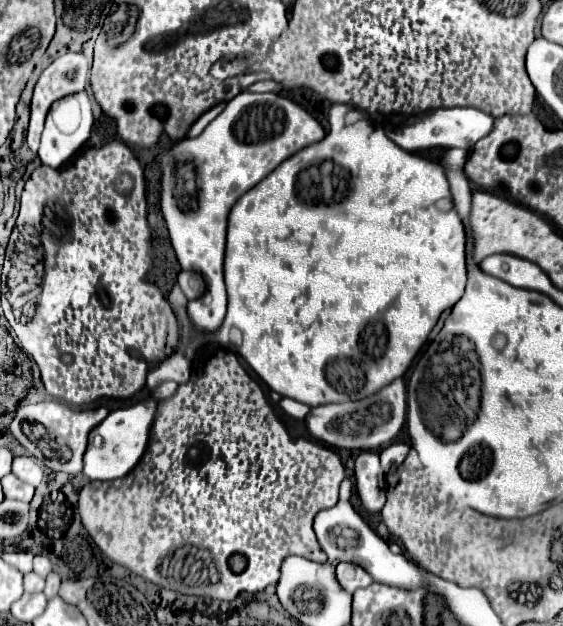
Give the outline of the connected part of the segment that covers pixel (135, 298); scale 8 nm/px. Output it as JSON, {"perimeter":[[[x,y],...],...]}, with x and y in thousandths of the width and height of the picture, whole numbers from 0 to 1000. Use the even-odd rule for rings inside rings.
{"perimeter":[[[204,224],[204,227],[194,227],[194,230],[179,233],[179,236],[158,236],[158,240],[144,243],[126,262],[114,267],[94,270],[83,268],[83,265],[69,265],[66,272],[59,272],[59,278],[44,291],[37,323],[41,323],[41,329],[73,329],[76,332],[73,335],[73,390],[76,390],[76,399],[80,399],[80,409],[76,409],[80,441],[76,441],[73,470],[66,476],[62,505],[30,534],[34,553],[66,578],[83,629],[94,633],[94,636],[101,636],[101,639],[112,639],[112,642],[119,642],[119,645],[131,650],[144,650],[162,645],[162,642],[169,642],[176,636],[233,636],[236,629],[243,629],[258,617],[258,604],[261,604],[265,588],[272,581],[290,578],[304,565],[300,521],[307,514],[307,495],[304,495],[300,482],[293,479],[293,473],[286,470],[286,463],[275,454],[265,454],[261,444],[258,444],[261,435],[265,435],[265,428],[268,428],[268,367],[265,367],[265,358],[261,358],[258,288],[254,288],[254,272],[247,265],[243,252],[236,249],[236,243],[218,227]],[[218,275],[233,278],[236,288],[240,288],[240,297],[236,297],[236,304],[233,304],[229,313],[215,313],[201,300],[204,284],[211,278],[218,278]]]}

